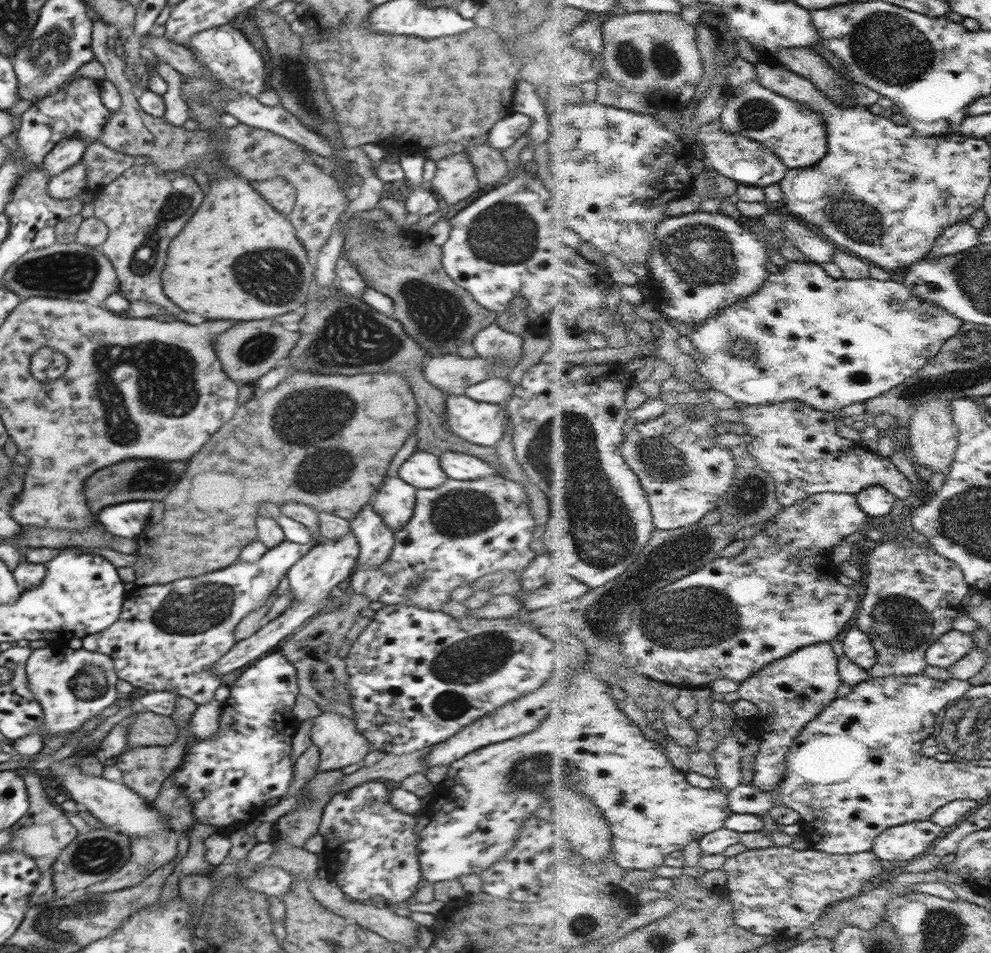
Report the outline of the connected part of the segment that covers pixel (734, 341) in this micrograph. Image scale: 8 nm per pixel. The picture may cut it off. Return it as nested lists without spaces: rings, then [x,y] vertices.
[[[808,260],[791,261],[785,269],[780,269],[779,273],[770,273],[764,283],[764,288],[756,296],[748,296],[748,298],[740,300],[739,303],[723,308],[701,326],[688,328],[687,333],[694,347],[701,353],[701,357],[697,359],[702,379],[708,380],[714,389],[729,395],[737,402],[750,405],[770,405],[787,403],[796,399],[807,402],[814,408],[823,411],[839,412],[840,408],[846,408],[846,406],[852,406],[852,404],[858,404],[858,402],[865,403],[870,398],[878,398],[884,392],[892,390],[894,386],[907,382],[907,379],[914,377],[923,368],[926,368],[931,360],[940,354],[944,345],[959,334],[965,323],[965,320],[952,314],[947,308],[918,297],[906,283],[894,280],[876,280],[872,277],[860,280],[852,280],[846,277],[832,278],[824,266]]]

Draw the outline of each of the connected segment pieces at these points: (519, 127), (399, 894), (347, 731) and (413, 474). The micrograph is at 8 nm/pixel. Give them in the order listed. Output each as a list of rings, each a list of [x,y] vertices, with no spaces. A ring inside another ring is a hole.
[[[512,112],[496,121],[488,132],[487,145],[497,151],[505,151],[516,140],[526,136],[533,120],[522,113]]]
[[[368,781],[364,784],[355,786],[350,790],[340,793],[336,792],[336,794],[334,794],[334,796],[326,803],[326,806],[324,807],[323,813],[321,814],[321,823],[319,824],[317,831],[317,833],[321,834],[325,840],[323,854],[326,861],[326,869],[329,876],[328,879],[335,882],[343,893],[348,894],[352,899],[357,899],[360,902],[369,898],[374,899],[374,897],[382,897],[382,899],[398,904],[404,902],[405,900],[410,901],[409,898],[416,894],[424,881],[418,858],[421,834],[420,832],[416,832],[416,822],[418,822],[416,817],[417,814],[411,815],[399,811],[393,807],[390,800],[389,790],[384,783]]]
[[[322,712],[309,722],[310,738],[320,753],[316,773],[362,764],[366,754],[373,750],[371,742],[357,731],[353,719],[335,712]]]
[[[418,450],[400,466],[397,477],[416,489],[434,489],[449,480],[435,454]]]

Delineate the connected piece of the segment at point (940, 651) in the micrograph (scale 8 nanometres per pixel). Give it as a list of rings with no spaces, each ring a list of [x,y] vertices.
[[[954,630],[948,632],[948,635],[945,635],[934,646],[930,647],[927,659],[932,666],[951,669],[965,656],[971,654],[971,650],[975,646],[974,634]]]

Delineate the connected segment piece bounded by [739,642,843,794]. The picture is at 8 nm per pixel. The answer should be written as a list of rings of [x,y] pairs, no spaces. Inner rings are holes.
[[[829,642],[813,644],[796,651],[788,658],[773,662],[759,674],[751,676],[747,682],[741,683],[741,698],[756,703],[761,708],[756,717],[750,720],[742,718],[742,724],[746,723],[752,732],[751,736],[761,741],[753,783],[767,794],[778,794],[784,780],[788,778],[787,758],[795,740],[808,724],[816,720],[838,698],[843,682],[840,661],[841,658]]]

